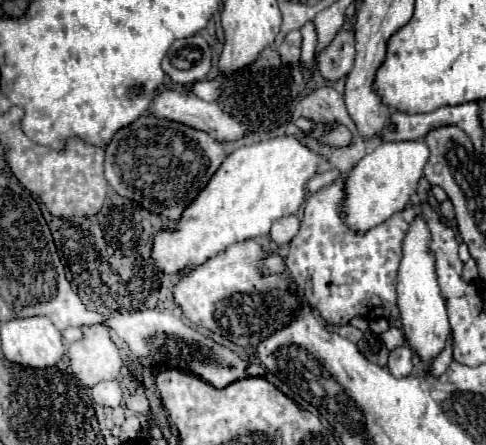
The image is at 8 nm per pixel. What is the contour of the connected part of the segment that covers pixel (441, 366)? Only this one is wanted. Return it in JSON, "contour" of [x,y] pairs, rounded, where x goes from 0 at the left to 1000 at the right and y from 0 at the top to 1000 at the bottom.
{"contour":[[[926,751],[914,787],[909,787],[909,791],[905,791],[899,804],[891,811],[891,822],[885,825],[883,834],[893,845],[905,845],[916,838],[930,809],[930,753]]]}

